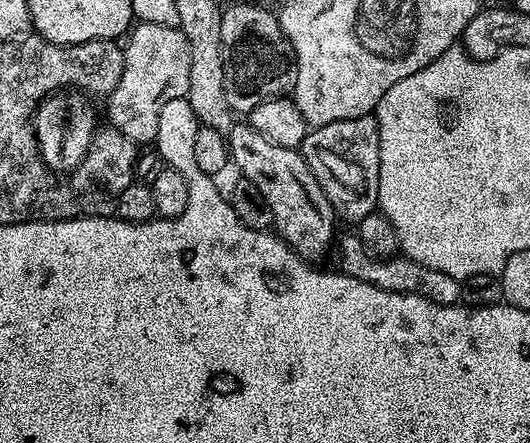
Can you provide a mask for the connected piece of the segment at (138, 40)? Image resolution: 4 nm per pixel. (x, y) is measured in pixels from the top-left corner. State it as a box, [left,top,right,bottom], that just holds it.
[108,23,191,142]

